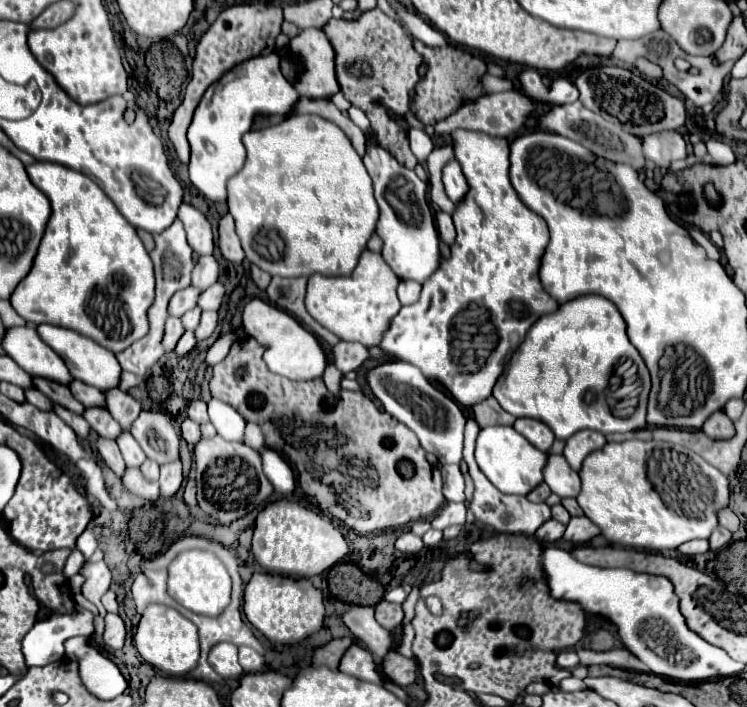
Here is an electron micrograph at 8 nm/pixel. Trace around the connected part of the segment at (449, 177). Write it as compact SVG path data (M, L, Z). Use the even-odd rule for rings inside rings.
M451 160L447 162L447 166L443 168L443 184L445 184L445 190L447 190L447 196L459 204L459 200L463 200L463 196L467 194L467 180L463 176L463 170L459 166L457 160Z

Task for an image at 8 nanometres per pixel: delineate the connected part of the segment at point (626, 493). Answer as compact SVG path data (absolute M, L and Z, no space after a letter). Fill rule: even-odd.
M625 440L625 442L607 442L603 450L595 450L583 460L579 470L583 488L577 496L579 506L583 508L585 516L595 522L601 534L625 548L647 550L647 552L661 552L661 550L675 550L679 544L695 538L709 538L711 530L717 526L717 512L729 504L729 480L701 456L691 452L691 460L699 466L699 470L711 480L713 498L707 504L707 510L697 518L687 518L675 514L653 484L647 478L647 460L653 454L655 442L643 440Z

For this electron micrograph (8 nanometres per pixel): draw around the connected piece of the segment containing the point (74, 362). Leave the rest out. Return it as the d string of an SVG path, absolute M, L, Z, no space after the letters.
M39 324L37 332L43 338L43 342L49 344L63 358L63 362L67 364L73 378L77 378L77 380L81 380L81 382L85 382L89 386L95 386L95 388L99 388L103 392L111 390L111 388L115 388L119 384L121 366L119 366L115 354L109 352L107 348L99 346L95 340L89 340L87 336L81 336L75 330L67 330L63 326L51 326L51 324Z

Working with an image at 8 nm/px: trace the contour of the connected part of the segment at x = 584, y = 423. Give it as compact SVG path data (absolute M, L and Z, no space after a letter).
M577 296L561 304L555 312L545 314L527 330L525 340L517 348L505 376L495 382L493 396L513 416L527 416L545 422L553 434L567 440L579 430L597 430L603 434L631 432L645 428L647 390L649 378L645 372L645 392L633 404L629 412L615 412L607 400L607 386L613 366L623 358L643 364L637 348L629 342L625 332L625 320L619 310L603 296Z

